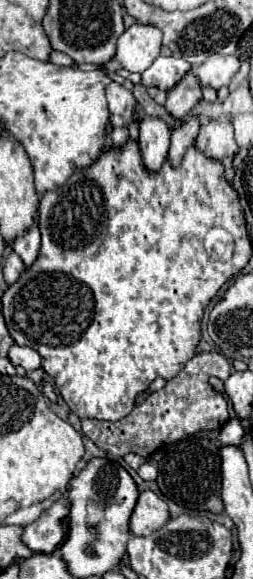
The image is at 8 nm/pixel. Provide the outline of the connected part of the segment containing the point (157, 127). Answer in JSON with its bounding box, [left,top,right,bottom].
[139,116,171,170]

